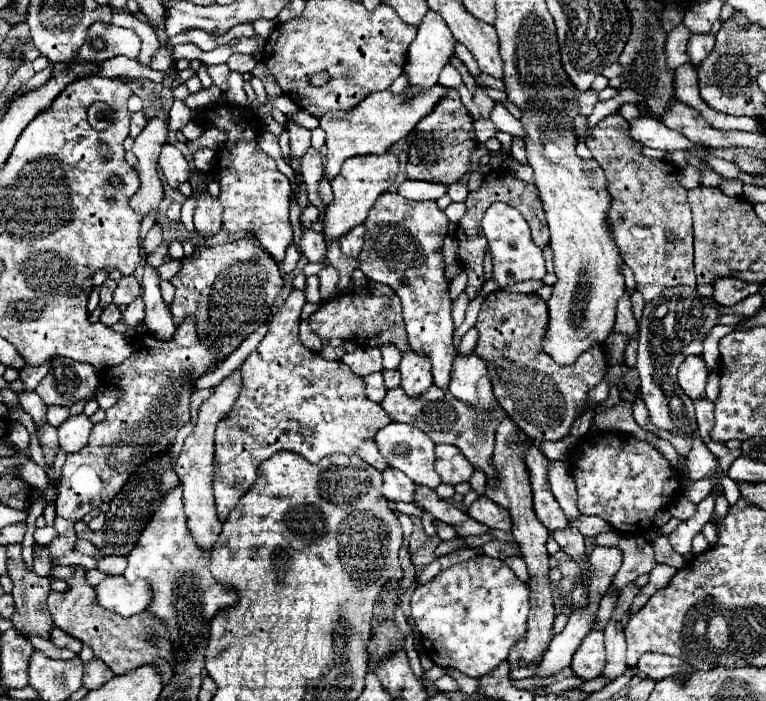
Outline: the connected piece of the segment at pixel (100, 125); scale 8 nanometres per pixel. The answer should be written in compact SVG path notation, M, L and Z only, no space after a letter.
M93 103L89 107L89 125L95 131L105 131L107 127L111 127L113 117L115 117L115 111L107 107L107 103Z

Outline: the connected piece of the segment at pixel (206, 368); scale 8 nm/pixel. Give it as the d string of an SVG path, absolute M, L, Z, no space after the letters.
M189 317L175 331L171 341L159 341L155 335L137 335L133 339L133 353L117 367L105 369L103 381L111 381L123 391L123 397L107 409L105 421L93 425L91 441L83 451L71 453L63 465L63 477L57 497L55 531L57 537L47 545L51 553L49 581L55 581L53 569L57 559L75 549L75 521L81 521L93 507L111 501L129 475L145 463L151 455L165 451L175 441L175 433L189 421L189 397L193 393L193 379L213 371L219 363L213 347L205 347L195 333L195 319Z

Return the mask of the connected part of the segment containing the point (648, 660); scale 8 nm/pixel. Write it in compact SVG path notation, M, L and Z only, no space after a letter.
M643 655L637 661L637 669L653 679L665 679L671 675L681 675L681 673L691 673L693 669L683 663L683 659L675 659L675 657L667 657L667 655Z

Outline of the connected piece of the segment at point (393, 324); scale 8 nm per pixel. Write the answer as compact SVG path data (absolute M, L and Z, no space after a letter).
M343 291L335 297L331 297L327 303L323 303L311 317L309 327L319 339L343 339L353 341L361 347L383 347L383 345L395 345L401 353L411 351L407 343L407 331L403 327L401 317L401 299L397 295L391 297L375 297L371 293L355 293L355 291Z

